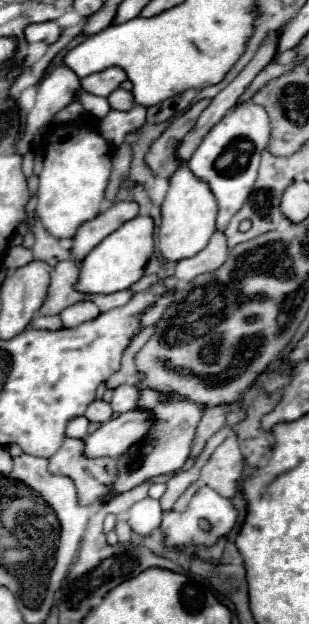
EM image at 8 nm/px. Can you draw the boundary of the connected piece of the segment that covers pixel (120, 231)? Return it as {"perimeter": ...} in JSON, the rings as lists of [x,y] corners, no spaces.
{"perimeter":[[[137,216],[125,222],[83,258],[79,282],[75,284],[75,288],[85,294],[113,294],[119,290],[127,290],[143,276],[143,268],[153,254],[153,232],[155,224],[151,216]]]}

